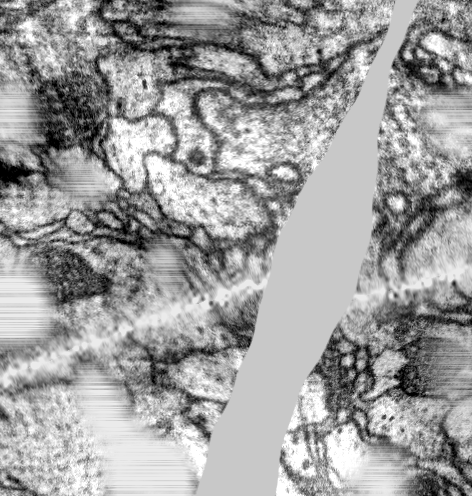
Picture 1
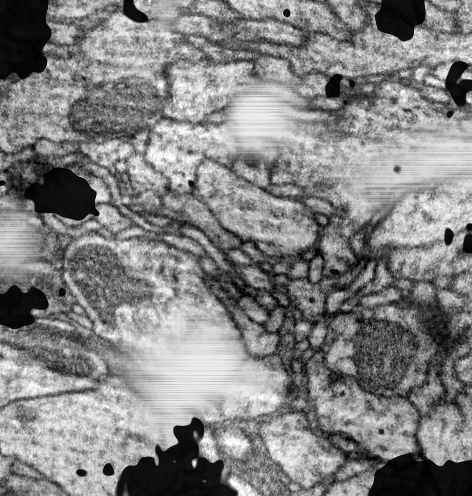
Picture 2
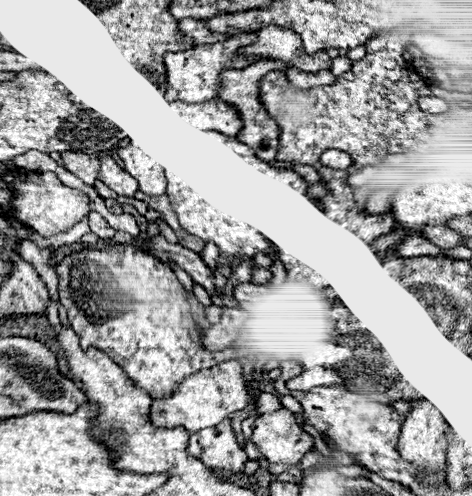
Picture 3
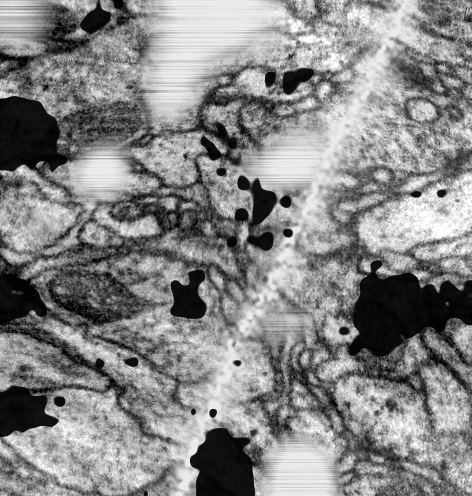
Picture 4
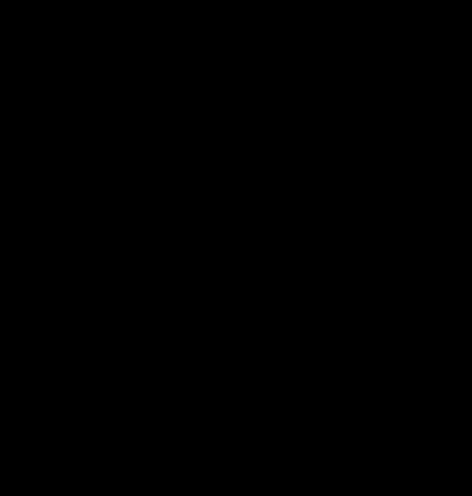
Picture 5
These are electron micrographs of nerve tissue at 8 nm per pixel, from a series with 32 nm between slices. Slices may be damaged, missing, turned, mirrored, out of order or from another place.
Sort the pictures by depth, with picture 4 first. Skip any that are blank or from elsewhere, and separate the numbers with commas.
4, 3, 1, 2

